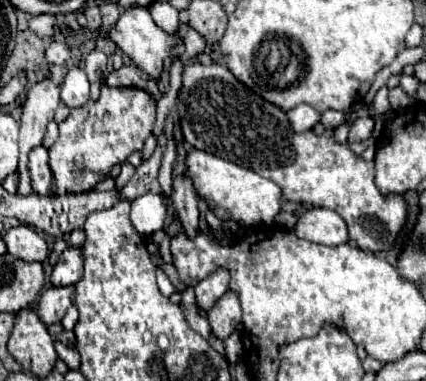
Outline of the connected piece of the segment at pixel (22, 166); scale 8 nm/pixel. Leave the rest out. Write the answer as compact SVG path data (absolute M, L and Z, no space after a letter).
M45 77L43 81L37 81L29 87L27 99L23 103L23 115L21 115L21 133L19 133L19 195L33 193L29 171L27 171L27 155L33 147L41 145L41 139L45 135L47 123L55 117L55 109L59 103L59 89L61 85L53 81L53 77Z

